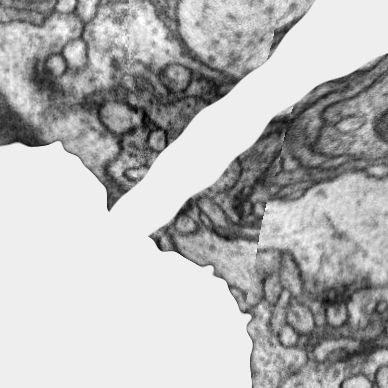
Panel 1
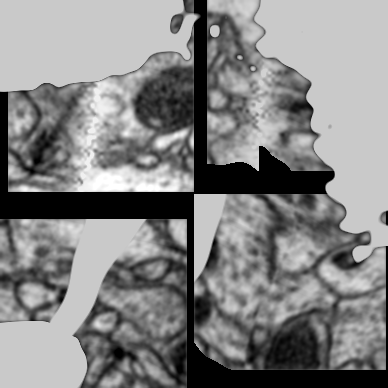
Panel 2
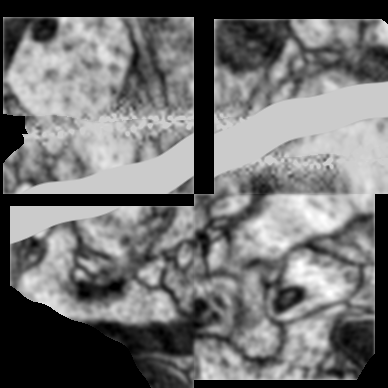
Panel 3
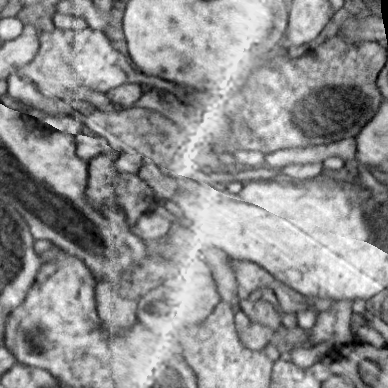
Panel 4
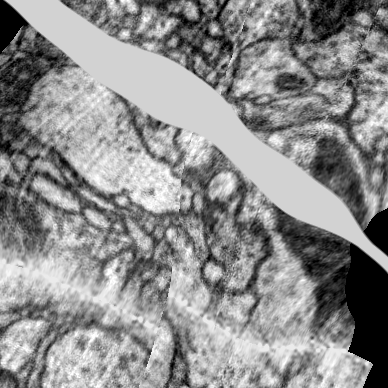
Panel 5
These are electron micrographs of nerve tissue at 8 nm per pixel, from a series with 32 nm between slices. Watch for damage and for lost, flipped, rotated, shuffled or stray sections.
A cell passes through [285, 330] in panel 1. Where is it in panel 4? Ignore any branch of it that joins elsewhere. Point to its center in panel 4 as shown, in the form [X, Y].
[257, 337]

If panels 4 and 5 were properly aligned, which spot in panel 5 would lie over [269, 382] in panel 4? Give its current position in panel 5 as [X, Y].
[226, 3]

